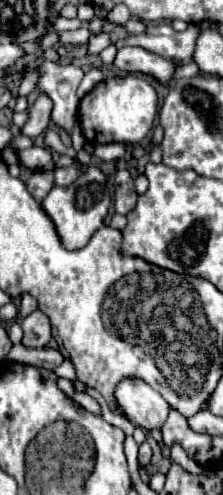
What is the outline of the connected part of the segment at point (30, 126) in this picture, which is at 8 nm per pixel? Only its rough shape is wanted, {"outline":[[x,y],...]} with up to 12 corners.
{"outline":[[39,94],[21,134],[37,138],[51,118],[51,102]]}

